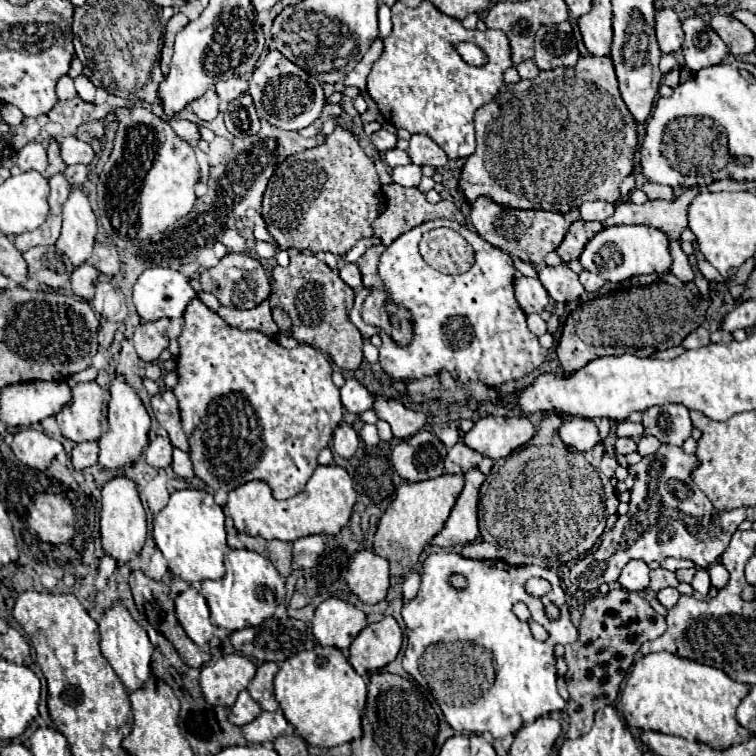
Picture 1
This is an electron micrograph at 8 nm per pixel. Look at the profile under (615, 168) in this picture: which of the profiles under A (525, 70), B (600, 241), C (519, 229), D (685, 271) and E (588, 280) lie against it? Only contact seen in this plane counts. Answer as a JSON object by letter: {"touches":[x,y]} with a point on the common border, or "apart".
{"A":{"touches":[530,79]},"B":"apart","C":{"touches":[514,207]},"D":"apart","E":"apart"}

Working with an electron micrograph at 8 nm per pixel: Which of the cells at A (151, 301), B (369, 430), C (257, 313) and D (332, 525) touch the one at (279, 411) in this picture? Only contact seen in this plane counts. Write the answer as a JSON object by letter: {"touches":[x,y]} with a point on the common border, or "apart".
{"A":{"touches":[187,306]},"B":"apart","C":{"touches":[243,329]},"D":{"touches":[270,487]}}

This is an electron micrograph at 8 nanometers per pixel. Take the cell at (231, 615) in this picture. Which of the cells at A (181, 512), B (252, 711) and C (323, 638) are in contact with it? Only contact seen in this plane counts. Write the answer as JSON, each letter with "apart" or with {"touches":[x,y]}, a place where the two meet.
{"A":{"touches":[224,570]},"B":"apart","C":"apart"}

